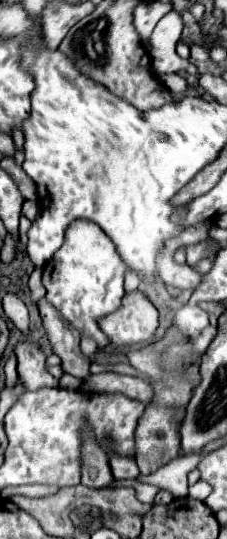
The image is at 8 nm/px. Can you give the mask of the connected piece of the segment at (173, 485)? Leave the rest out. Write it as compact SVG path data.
M188 454L188 456L178 456L174 460L170 460L166 466L160 466L156 472L144 476L140 474L138 480L158 486L160 490L172 492L174 498L180 496L188 496L188 472L196 468L196 464L200 462L202 456L198 454Z

